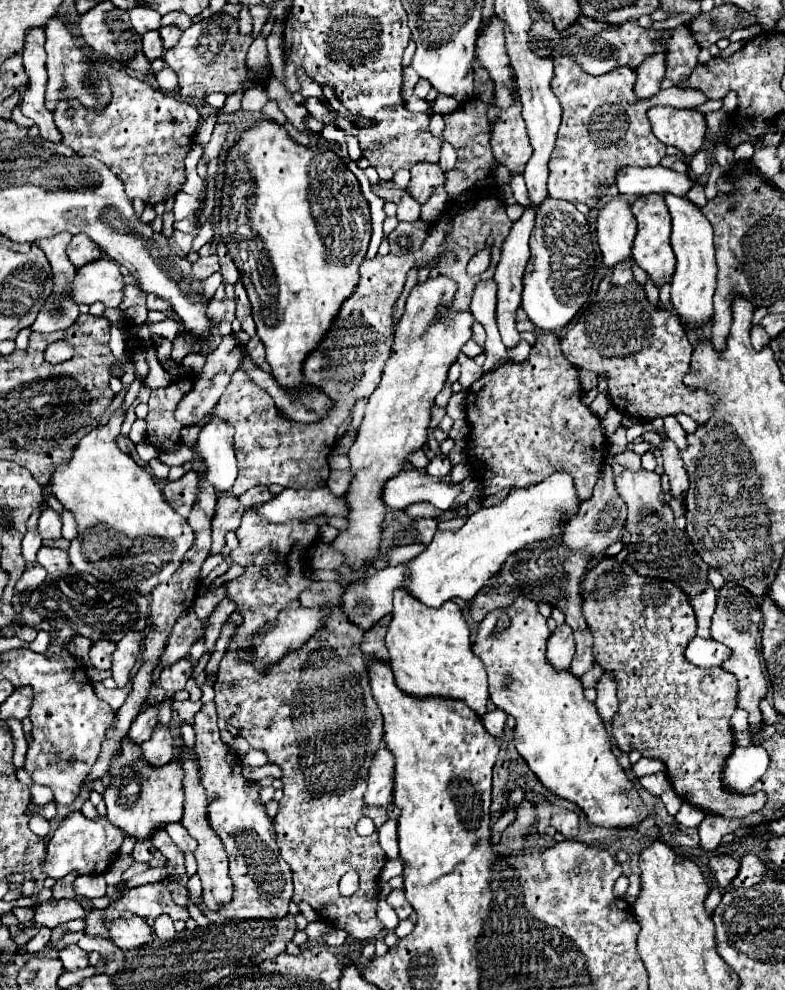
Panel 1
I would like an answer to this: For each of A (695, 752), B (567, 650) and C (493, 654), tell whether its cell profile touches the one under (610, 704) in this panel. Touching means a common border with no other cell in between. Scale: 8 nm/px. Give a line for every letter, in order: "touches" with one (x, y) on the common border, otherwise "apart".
A: touches (616, 692)
B: apart
C: touches (598, 713)

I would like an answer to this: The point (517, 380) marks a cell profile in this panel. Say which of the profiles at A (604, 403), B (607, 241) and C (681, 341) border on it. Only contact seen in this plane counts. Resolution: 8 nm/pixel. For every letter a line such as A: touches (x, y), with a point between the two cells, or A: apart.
A: touches (593, 413)
B: apart
C: touches (565, 356)

